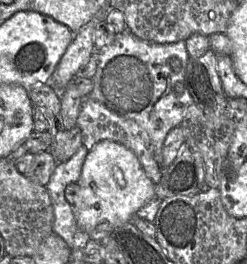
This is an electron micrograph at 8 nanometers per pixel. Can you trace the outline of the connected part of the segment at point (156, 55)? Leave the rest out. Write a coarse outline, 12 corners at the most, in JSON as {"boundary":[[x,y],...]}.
{"boundary":[[129,29],[96,50],[88,97],[163,143],[194,100],[186,41]]}

